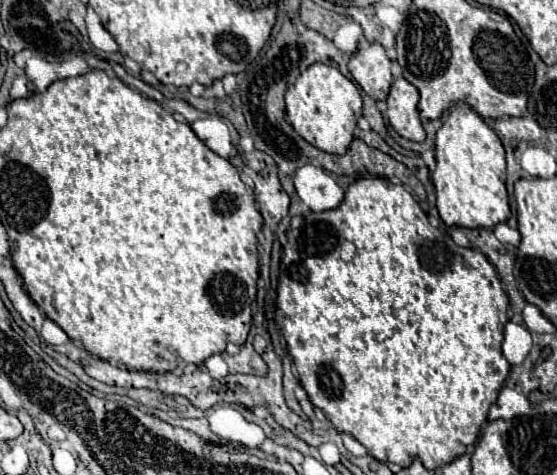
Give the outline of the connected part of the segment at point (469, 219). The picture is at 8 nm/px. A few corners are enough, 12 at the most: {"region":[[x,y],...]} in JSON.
{"region":[[469,106],[437,132],[447,226],[509,218],[505,150]]}

